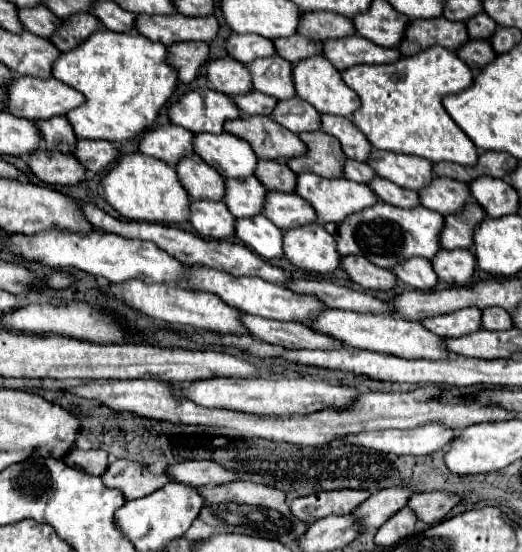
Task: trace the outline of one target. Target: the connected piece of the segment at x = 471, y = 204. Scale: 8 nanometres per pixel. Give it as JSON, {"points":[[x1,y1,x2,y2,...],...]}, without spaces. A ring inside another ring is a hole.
{"points":[[468,201,464,213,444,217,444,229,440,233,442,249,470,249,476,225,484,219,484,211,476,201]]}

